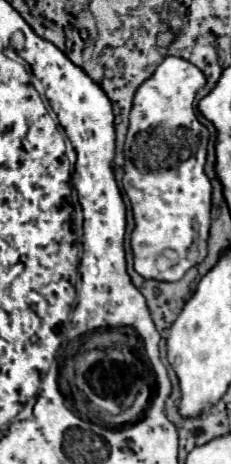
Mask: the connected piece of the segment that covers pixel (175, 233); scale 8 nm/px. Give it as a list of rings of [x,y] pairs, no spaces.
[[[168,55],[154,75],[146,79],[134,97],[134,107],[130,113],[130,127],[124,147],[124,189],[132,203],[136,229],[132,233],[134,269],[146,279],[178,281],[184,273],[206,257],[206,239],[210,229],[210,209],[212,209],[212,185],[204,173],[210,131],[198,121],[194,113],[194,97],[206,85],[206,75],[196,69],[190,61],[182,57]]]

